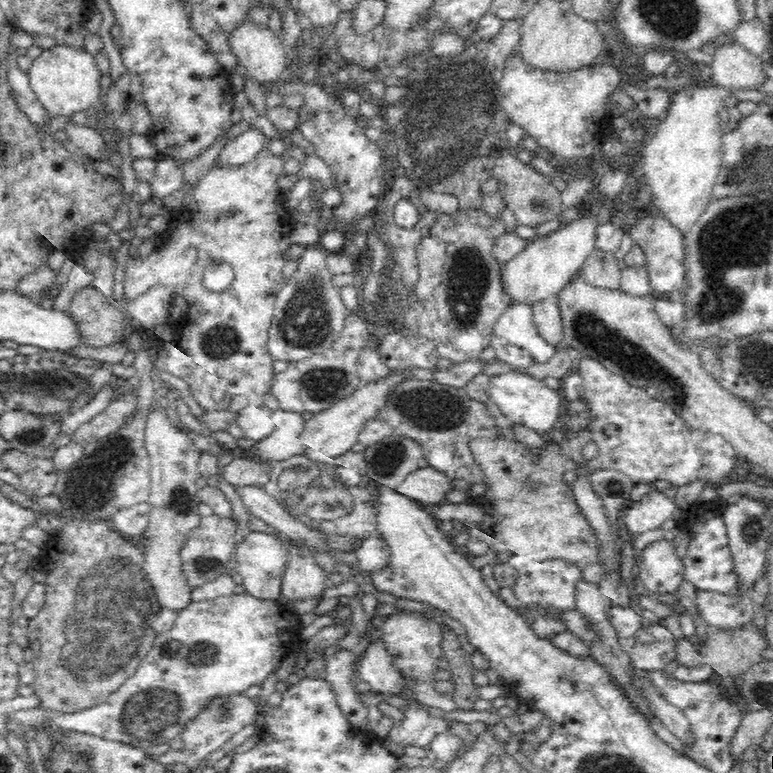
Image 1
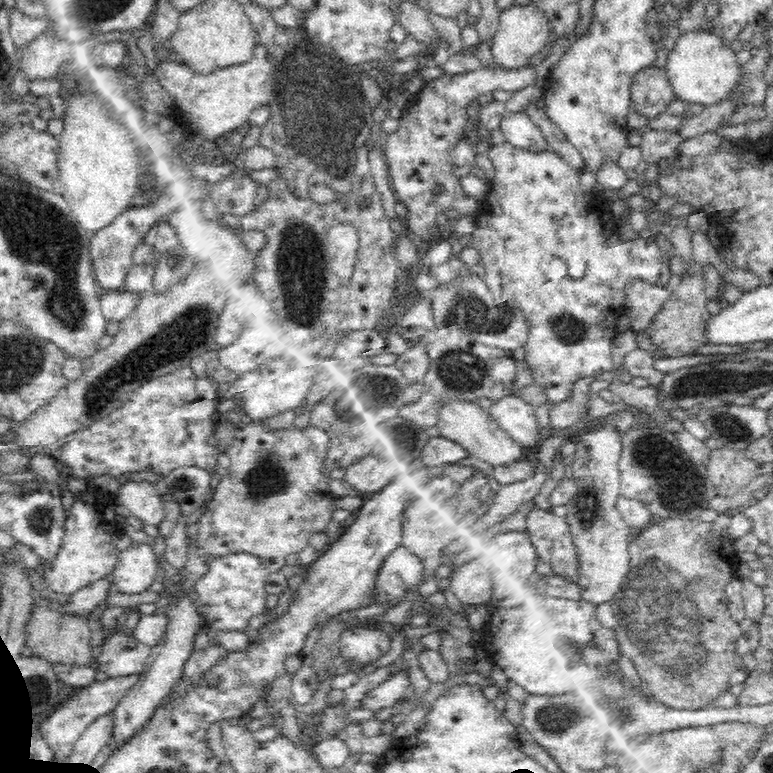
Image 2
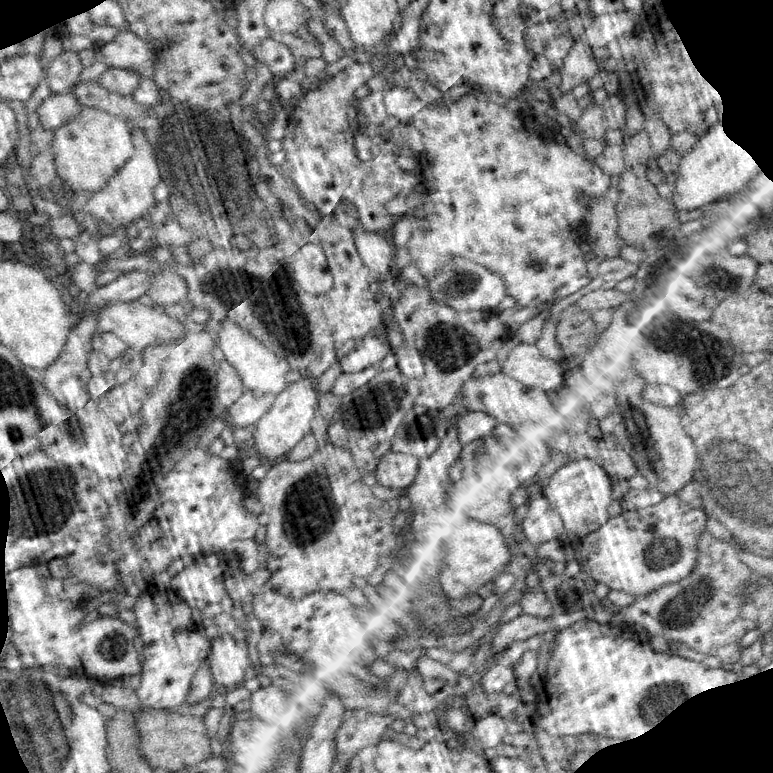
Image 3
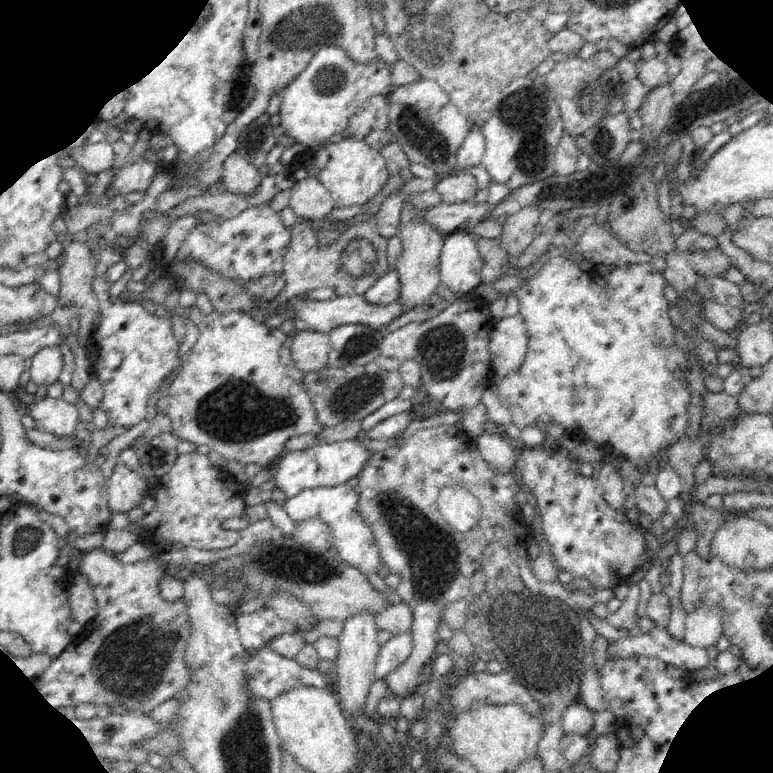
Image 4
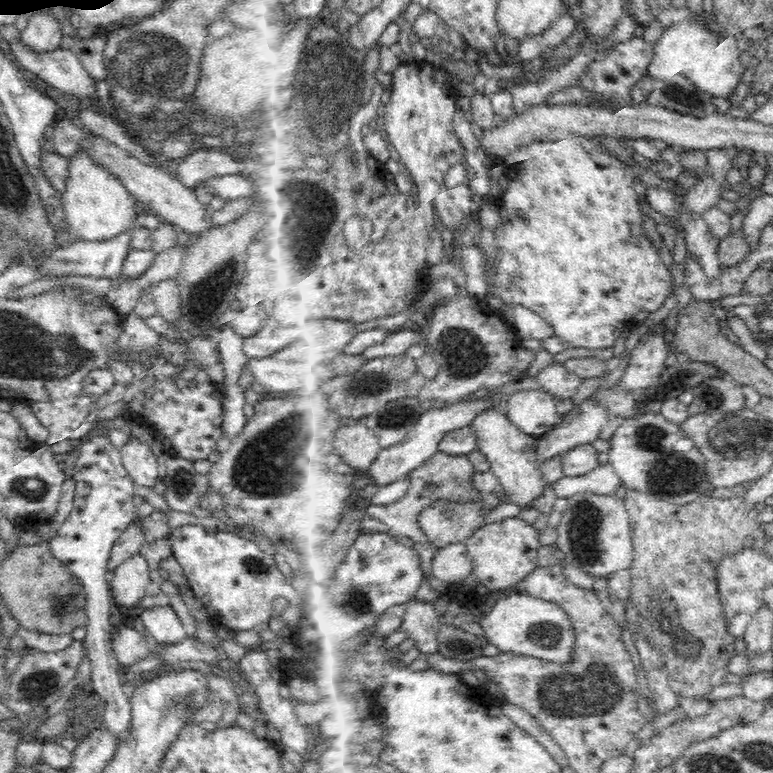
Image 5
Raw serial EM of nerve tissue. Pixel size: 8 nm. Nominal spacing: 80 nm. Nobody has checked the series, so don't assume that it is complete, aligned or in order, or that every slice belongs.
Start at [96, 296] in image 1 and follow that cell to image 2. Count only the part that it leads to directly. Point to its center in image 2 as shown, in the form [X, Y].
[678, 329]

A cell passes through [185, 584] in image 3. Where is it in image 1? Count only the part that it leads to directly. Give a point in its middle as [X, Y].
[649, 513]

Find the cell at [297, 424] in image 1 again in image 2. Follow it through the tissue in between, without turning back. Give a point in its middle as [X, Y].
[515, 417]

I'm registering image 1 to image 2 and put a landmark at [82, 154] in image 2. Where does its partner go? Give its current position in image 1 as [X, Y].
[694, 154]

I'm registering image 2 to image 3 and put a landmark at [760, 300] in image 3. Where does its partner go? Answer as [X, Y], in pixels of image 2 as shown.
[752, 457]

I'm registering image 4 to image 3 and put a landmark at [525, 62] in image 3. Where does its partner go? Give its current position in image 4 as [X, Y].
[731, 397]

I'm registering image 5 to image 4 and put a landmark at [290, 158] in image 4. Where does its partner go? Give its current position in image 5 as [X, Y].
[467, 607]

